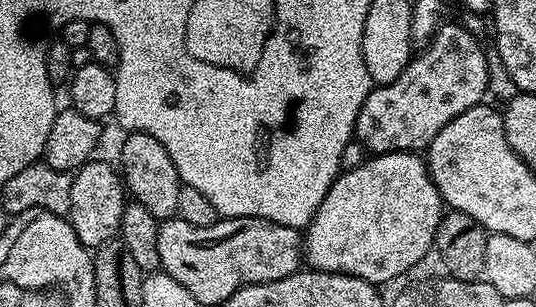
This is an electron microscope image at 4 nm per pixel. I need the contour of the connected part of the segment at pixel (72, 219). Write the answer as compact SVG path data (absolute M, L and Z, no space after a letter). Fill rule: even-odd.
M92 158L91 162L74 172L66 218L88 249L98 249L120 234L124 206L125 184L120 172L112 164Z

